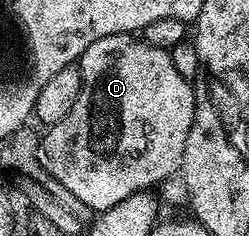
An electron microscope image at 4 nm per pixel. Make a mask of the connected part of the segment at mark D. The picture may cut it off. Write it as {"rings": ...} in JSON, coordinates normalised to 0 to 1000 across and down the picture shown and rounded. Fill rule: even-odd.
{"rings":[[[454,144],[386,169],[333,220],[321,275],[329,288],[321,407],[305,407],[305,441],[289,441],[289,475],[273,475],[273,492],[257,492],[257,508],[241,508],[241,525],[197,538],[165,572],[153,669],[189,729],[221,750],[273,814],[289,814],[309,847],[345,864],[378,898],[406,898],[482,864],[482,847],[514,847],[514,831],[598,809],[618,797],[602,788],[659,767],[679,737],[711,742],[719,733],[739,661],[739,610],[755,593],[755,559],[771,542],[771,508],[779,504],[779,373],[767,335],[723,322],[723,305],[707,305],[675,212],[610,203],[610,186],[594,186],[538,144]]]}

